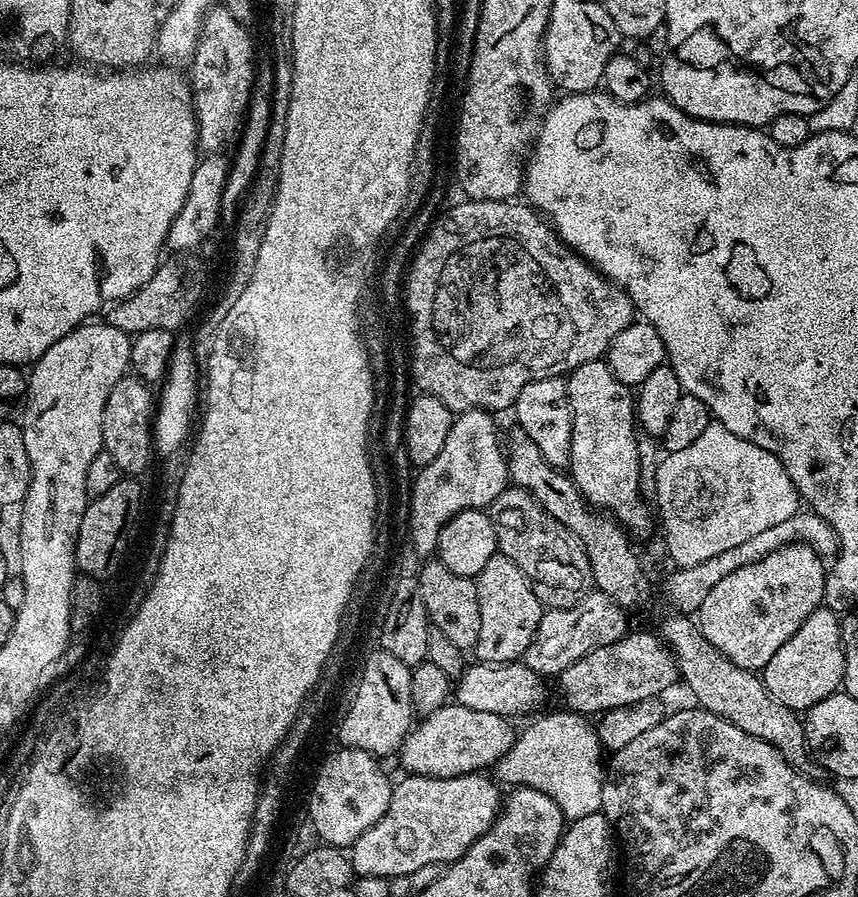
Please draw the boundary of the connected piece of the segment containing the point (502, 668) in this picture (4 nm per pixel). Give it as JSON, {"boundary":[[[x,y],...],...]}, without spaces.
{"boundary":[[[472,662],[464,669],[464,673],[455,681],[454,700],[462,706],[470,706],[470,710],[486,710],[486,714],[498,714],[505,718],[524,716],[527,712],[539,713],[548,700],[548,688],[545,677],[530,670],[523,662],[510,664],[485,664]]]}

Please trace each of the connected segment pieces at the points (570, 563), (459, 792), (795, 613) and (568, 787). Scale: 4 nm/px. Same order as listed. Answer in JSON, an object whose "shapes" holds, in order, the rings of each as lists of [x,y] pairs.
{"shapes":[[[[515,486],[505,488],[494,502],[486,509],[488,517],[494,522],[494,534],[496,535],[496,547],[499,555],[510,558],[522,574],[526,574],[529,584],[532,585],[534,594],[540,599],[545,609],[569,608],[574,606],[580,597],[587,596],[590,591],[590,569],[588,567],[588,555],[584,544],[571,532],[558,518],[554,518],[549,512],[539,506],[534,506],[532,495],[526,490]]],[[[471,772],[450,778],[408,774],[403,778],[405,780],[401,784],[397,783],[392,789],[390,806],[386,806],[386,814],[382,814],[382,818],[373,828],[366,830],[366,834],[359,836],[350,845],[352,871],[357,877],[411,878],[414,870],[418,870],[421,866],[453,864],[458,858],[462,858],[462,854],[466,854],[466,850],[470,850],[474,841],[482,838],[486,830],[490,830],[502,807],[502,792],[496,789],[497,781],[488,774]]],[[[787,544],[785,548],[779,548],[777,552],[771,552],[764,559],[754,562],[750,566],[742,566],[734,570],[732,574],[726,574],[710,594],[700,604],[698,623],[702,634],[730,662],[734,662],[743,668],[762,670],[774,654],[782,647],[782,642],[787,642],[814,614],[816,608],[824,604],[824,577],[826,575],[825,561],[817,554],[809,544]]],[[[559,711],[536,718],[541,720],[534,721],[513,744],[511,741],[504,757],[494,766],[494,776],[500,782],[513,780],[513,785],[542,790],[562,810],[565,821],[571,822],[600,811],[606,764],[600,761],[599,731],[583,724],[579,712]]]]}

